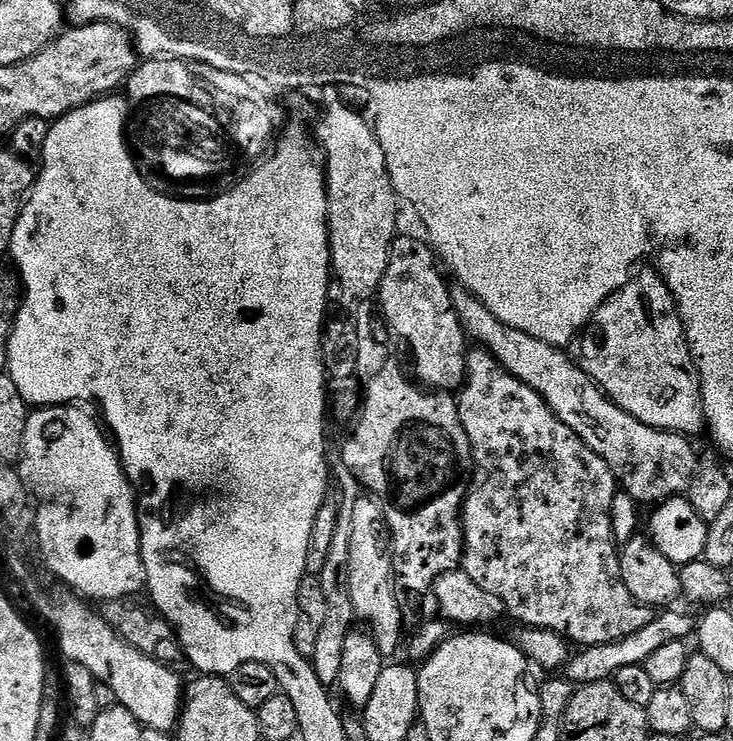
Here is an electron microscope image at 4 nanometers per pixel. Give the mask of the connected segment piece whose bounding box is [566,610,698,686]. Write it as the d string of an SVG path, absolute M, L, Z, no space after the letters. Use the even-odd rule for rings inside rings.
M664 610L653 619L650 626L638 630L634 634L627 636L624 640L615 640L613 644L593 644L579 649L580 652L571 657L566 665L567 679L571 680L573 685L583 686L585 684L597 684L603 680L612 680L622 670L622 666L634 666L635 664L644 664L654 650L659 650L666 646L666 642L675 640L687 641L688 635L695 633L698 628L697 621L692 621L692 616L688 612L672 612L676 610Z

